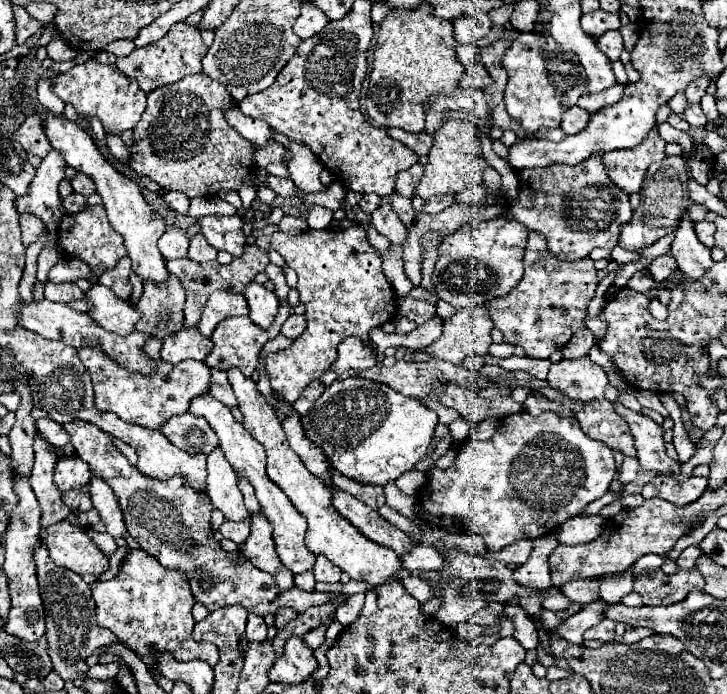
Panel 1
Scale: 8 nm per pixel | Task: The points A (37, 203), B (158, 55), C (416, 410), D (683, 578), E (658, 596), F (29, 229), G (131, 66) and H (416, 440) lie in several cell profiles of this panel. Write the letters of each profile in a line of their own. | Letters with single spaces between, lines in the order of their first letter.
A
B G
C H
D E
F

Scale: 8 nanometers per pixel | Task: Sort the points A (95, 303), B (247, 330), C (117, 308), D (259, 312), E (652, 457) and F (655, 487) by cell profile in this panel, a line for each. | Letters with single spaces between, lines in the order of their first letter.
A C
B
D
E
F

